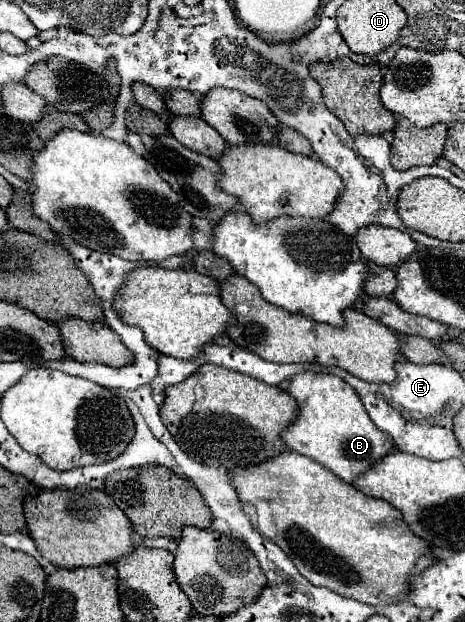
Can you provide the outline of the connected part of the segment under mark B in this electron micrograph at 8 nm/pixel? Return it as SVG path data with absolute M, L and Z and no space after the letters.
M300 373L288 383L288 393L298 401L300 413L296 421L284 429L284 443L292 451L326 465L342 481L352 483L394 449L392 437L372 423L358 393L340 377Z

